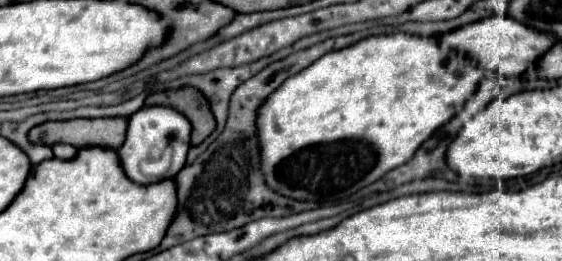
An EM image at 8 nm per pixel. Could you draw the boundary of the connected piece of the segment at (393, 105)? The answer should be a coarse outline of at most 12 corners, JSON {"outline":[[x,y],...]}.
{"outline":[[363,38],[261,106],[273,190],[343,200],[409,162],[483,70]]}

